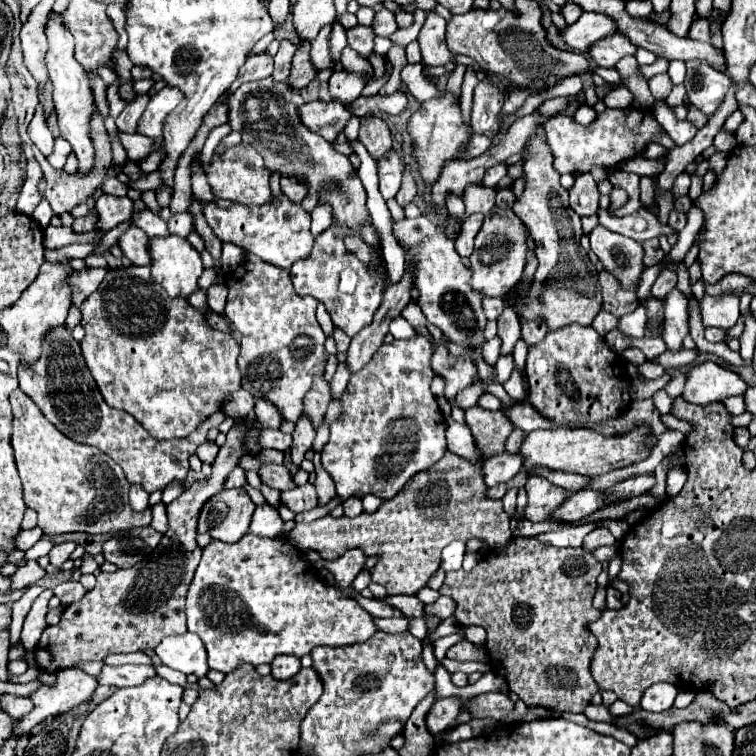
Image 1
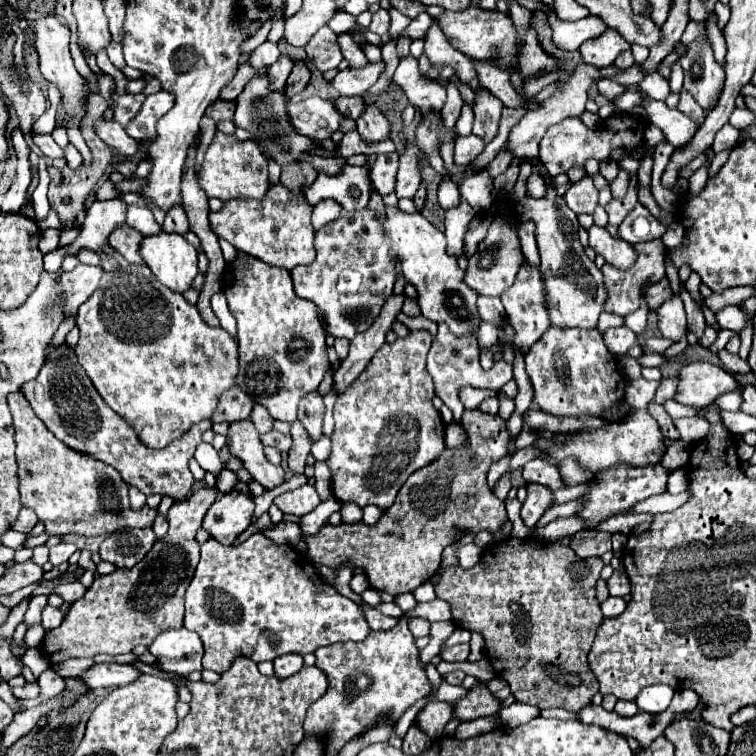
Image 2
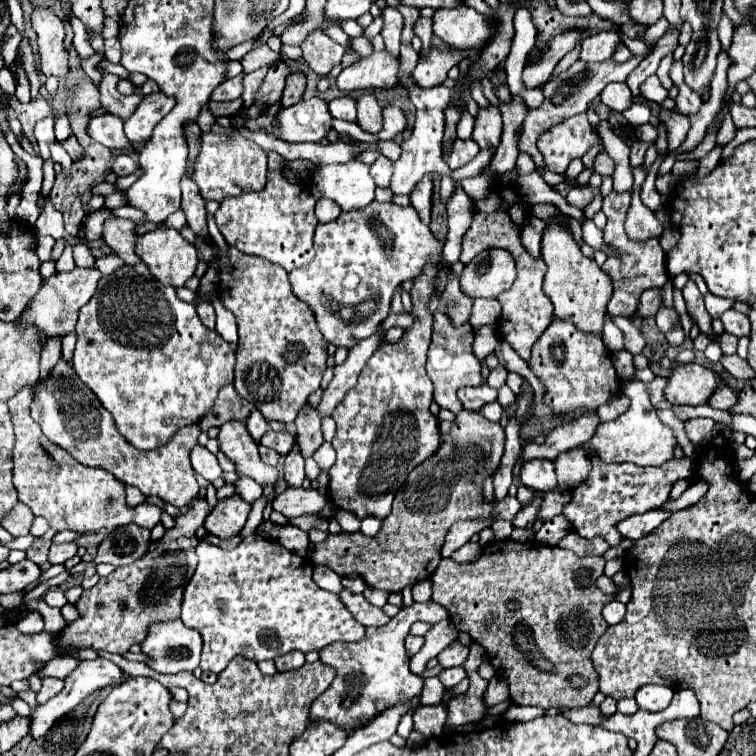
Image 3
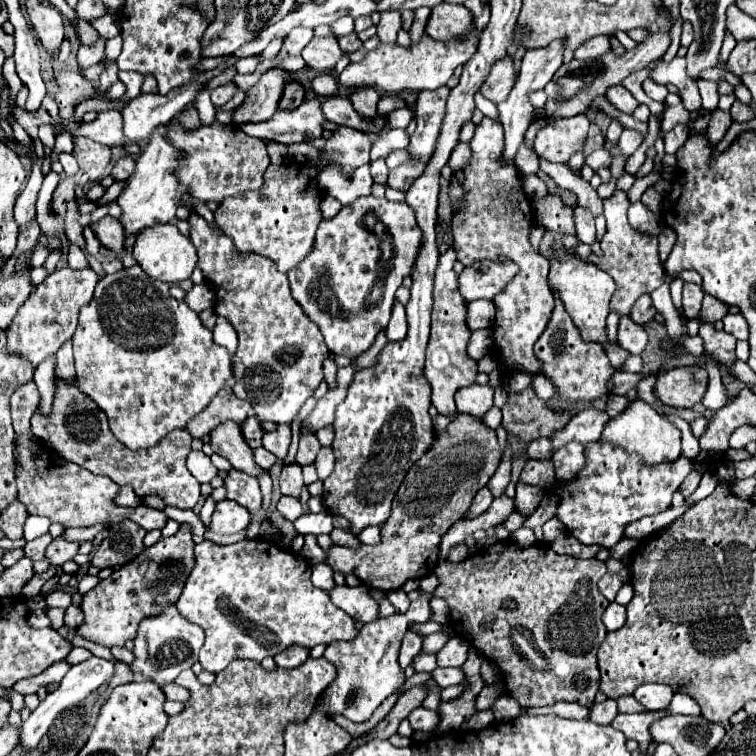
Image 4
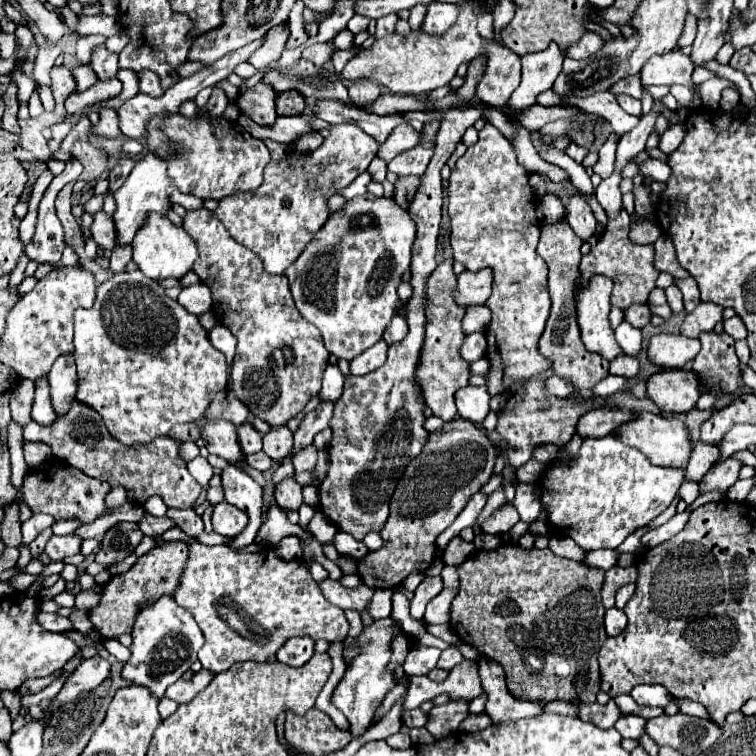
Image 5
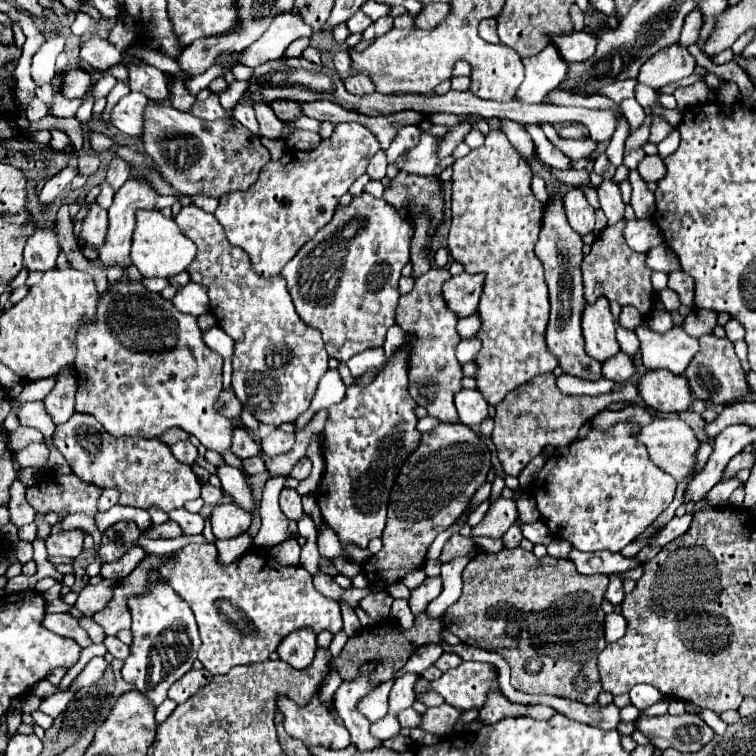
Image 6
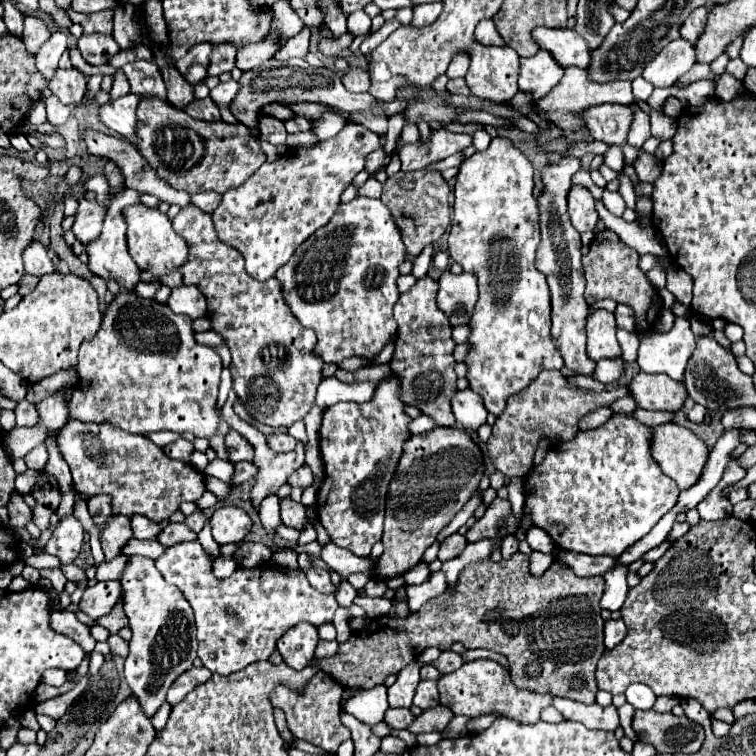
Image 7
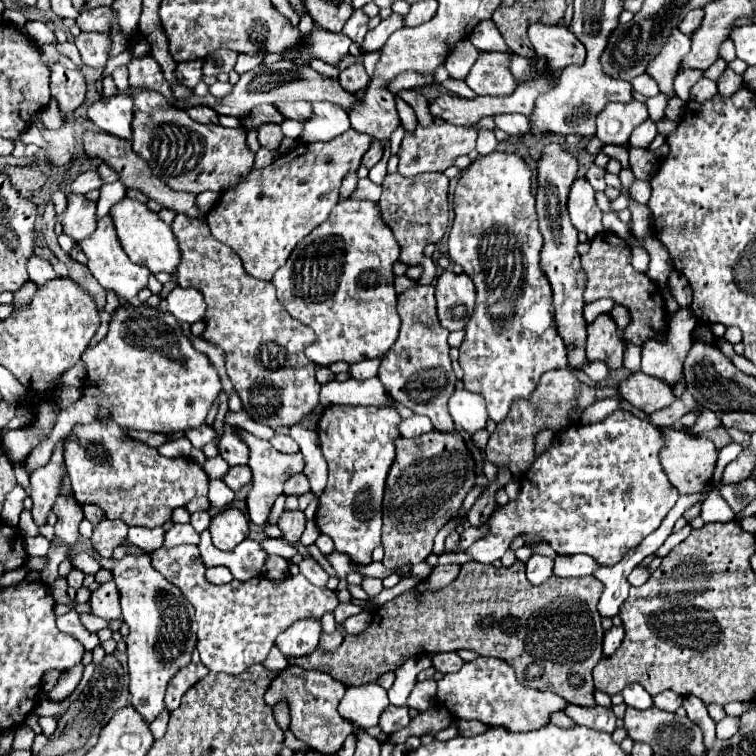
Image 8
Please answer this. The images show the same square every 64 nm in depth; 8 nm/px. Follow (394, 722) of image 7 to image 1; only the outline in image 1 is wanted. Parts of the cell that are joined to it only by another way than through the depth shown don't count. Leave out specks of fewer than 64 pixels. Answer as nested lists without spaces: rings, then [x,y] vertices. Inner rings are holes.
[[[442,698],[436,700],[428,714],[426,714],[426,728],[436,736],[440,732],[444,732],[450,724],[454,724],[456,716],[462,710],[462,700],[460,698]]]

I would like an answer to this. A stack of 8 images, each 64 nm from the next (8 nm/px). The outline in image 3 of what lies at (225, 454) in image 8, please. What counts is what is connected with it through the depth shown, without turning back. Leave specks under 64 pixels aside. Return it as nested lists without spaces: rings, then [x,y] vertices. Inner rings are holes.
[[[254,410],[248,418],[246,418],[246,428],[248,428],[248,432],[250,432],[250,436],[254,436],[254,440],[260,440],[260,436],[262,434],[266,434],[268,430],[270,430],[270,426],[268,426],[268,420],[258,412],[258,410]]]

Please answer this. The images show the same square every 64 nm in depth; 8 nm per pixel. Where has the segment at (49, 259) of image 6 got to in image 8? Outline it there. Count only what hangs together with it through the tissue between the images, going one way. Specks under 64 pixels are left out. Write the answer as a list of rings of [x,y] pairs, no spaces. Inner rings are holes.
[[[36,254],[28,260],[28,270],[30,270],[30,280],[36,284],[36,288],[42,288],[48,280],[58,278],[58,276],[56,276],[56,272],[52,270],[50,262],[48,262],[48,260],[38,258]]]

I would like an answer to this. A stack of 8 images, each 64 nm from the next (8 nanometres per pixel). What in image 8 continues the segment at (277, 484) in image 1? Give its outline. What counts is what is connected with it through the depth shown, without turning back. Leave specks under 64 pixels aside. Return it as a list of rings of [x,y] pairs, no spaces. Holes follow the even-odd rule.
[[[120,306],[114,312],[106,338],[98,346],[84,350],[82,360],[88,368],[82,398],[58,414],[50,438],[32,450],[28,458],[30,472],[50,460],[54,444],[68,436],[74,424],[90,424],[108,418],[132,430],[180,432],[202,426],[206,410],[210,410],[222,390],[208,356],[192,348],[170,312],[160,312],[158,308]]]

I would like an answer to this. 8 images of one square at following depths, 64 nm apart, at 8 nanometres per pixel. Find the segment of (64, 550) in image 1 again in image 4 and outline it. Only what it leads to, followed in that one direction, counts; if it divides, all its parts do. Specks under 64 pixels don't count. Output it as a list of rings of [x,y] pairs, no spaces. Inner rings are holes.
[[[58,536],[58,538],[54,538],[54,540],[50,542],[50,546],[46,548],[46,560],[48,560],[50,564],[62,566],[66,560],[72,560],[72,558],[74,558],[74,554],[78,552],[78,546],[80,546],[78,542],[70,542],[70,540]]]

